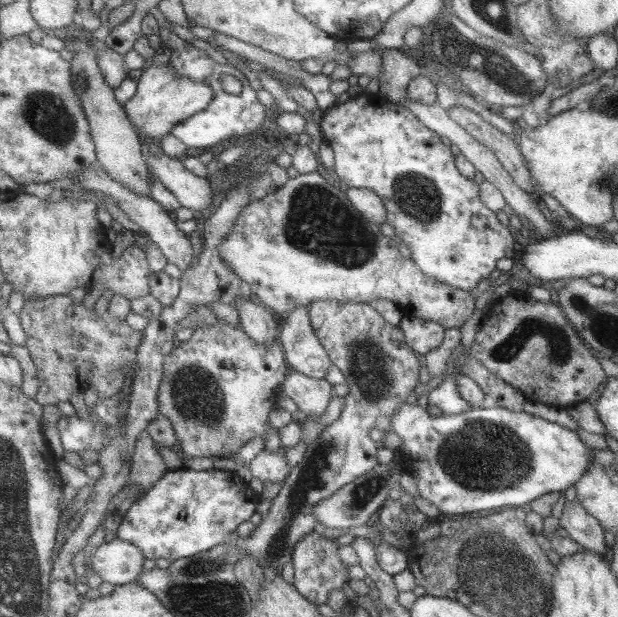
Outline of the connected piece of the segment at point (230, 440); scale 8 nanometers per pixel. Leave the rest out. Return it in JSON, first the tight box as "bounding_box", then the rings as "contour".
{"bounding_box":[156,319,289,459],"contour":[[[217,319],[216,324],[211,324],[208,328],[194,330],[188,341],[181,342],[178,347],[172,347],[170,354],[167,354],[163,359],[163,373],[156,396],[157,411],[170,420],[178,444],[176,450],[184,458],[211,456],[215,459],[221,457],[228,458],[228,455],[237,454],[237,450],[248,440],[259,437],[264,441],[266,436],[272,431],[272,426],[268,422],[268,415],[270,415],[272,409],[276,408],[275,403],[279,397],[280,386],[289,371],[285,364],[284,351],[278,341],[274,341],[272,344],[266,346],[256,344],[242,332],[240,325],[232,327],[230,324],[225,324],[223,321]]]}

